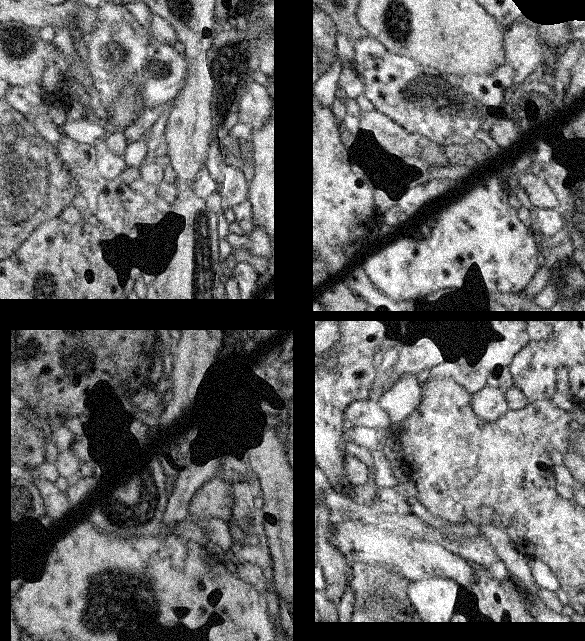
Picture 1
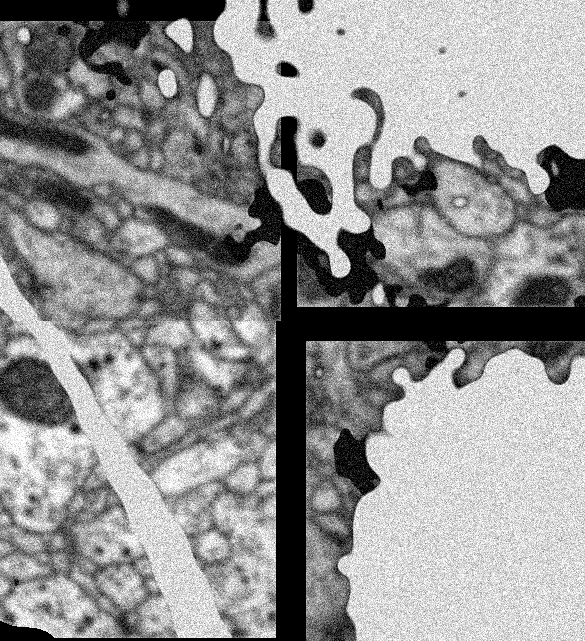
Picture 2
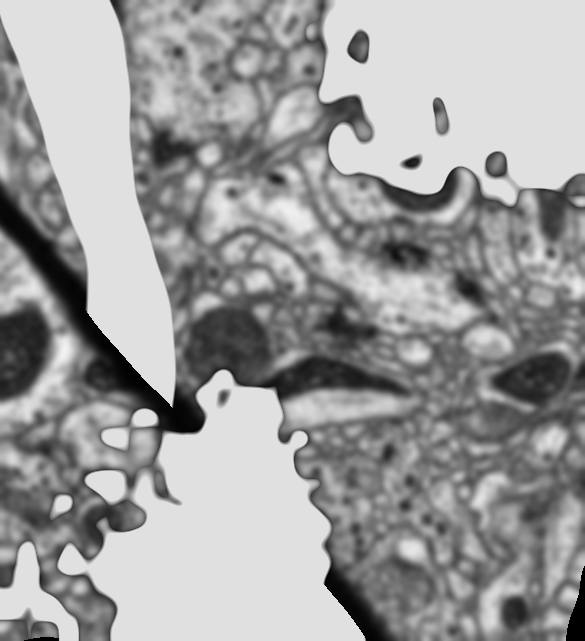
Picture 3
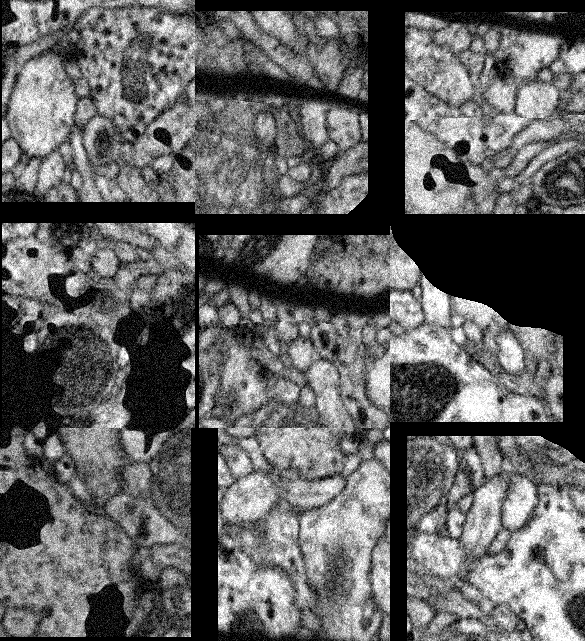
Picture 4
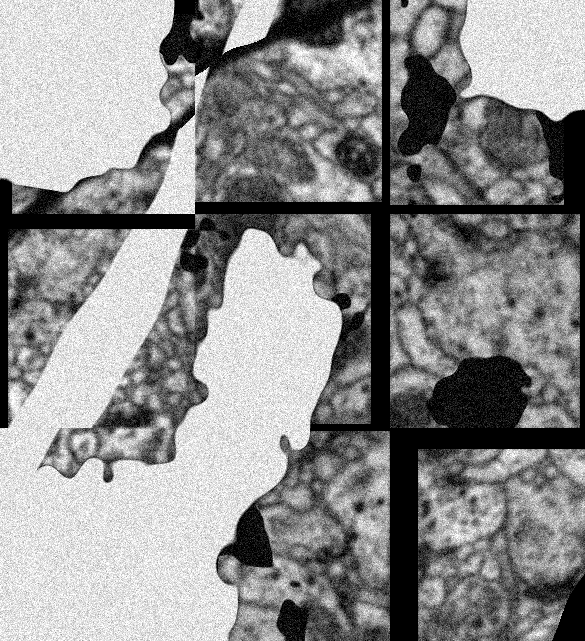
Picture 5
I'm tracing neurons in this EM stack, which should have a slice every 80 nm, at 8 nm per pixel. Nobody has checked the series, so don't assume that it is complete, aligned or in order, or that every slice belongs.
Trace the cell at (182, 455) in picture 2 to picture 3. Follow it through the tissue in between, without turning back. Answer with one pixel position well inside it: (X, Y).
(300, 109)

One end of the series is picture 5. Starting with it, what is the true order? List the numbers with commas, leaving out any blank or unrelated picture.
5, 4, 3, 1, 2

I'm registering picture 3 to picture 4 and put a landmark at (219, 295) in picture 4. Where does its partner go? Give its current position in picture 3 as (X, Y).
(422, 392)

